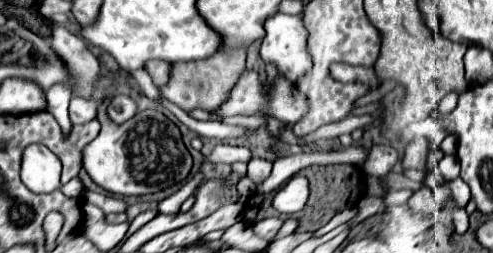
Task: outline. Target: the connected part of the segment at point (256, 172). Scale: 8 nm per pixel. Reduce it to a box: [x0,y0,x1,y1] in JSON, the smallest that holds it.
[249,158,273,184]

